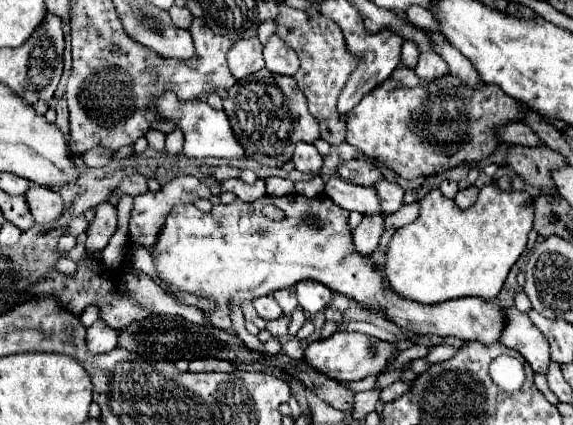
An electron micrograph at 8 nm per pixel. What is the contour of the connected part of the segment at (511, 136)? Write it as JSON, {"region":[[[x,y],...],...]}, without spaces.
{"region":[[[521,123],[507,125],[505,129],[499,131],[499,135],[503,137],[505,143],[513,143],[513,145],[527,145],[527,147],[541,147],[543,145],[543,141],[537,137],[537,133]]]}

